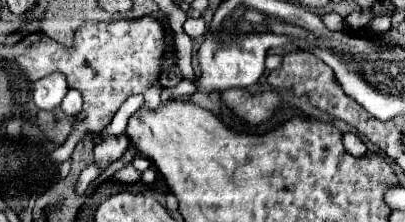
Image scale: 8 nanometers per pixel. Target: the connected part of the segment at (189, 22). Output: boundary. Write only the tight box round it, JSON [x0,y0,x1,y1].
[183,18,206,38]

